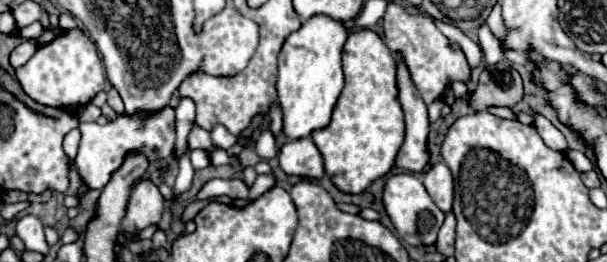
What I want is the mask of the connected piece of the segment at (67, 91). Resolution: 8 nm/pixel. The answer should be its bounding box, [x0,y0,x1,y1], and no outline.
[16,31,104,109]

